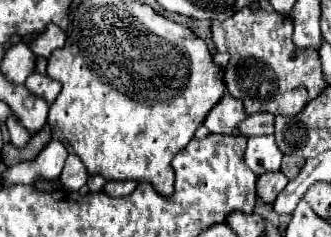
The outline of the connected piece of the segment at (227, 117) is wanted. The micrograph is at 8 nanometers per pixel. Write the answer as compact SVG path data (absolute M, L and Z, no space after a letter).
M226 93L222 101L208 113L204 125L212 133L220 135L240 135L240 123L246 119L246 111L242 107L242 101Z

